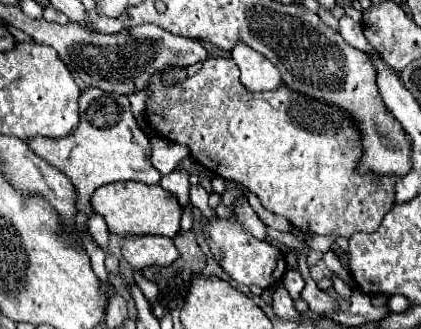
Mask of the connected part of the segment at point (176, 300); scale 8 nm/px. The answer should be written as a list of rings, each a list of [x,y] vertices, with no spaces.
[[[185,232],[173,238],[179,248],[179,258],[171,266],[151,266],[141,274],[159,286],[159,304],[167,310],[179,310],[185,304],[185,296],[191,286],[191,278],[197,276],[205,266],[205,256],[197,246],[195,232]]]

